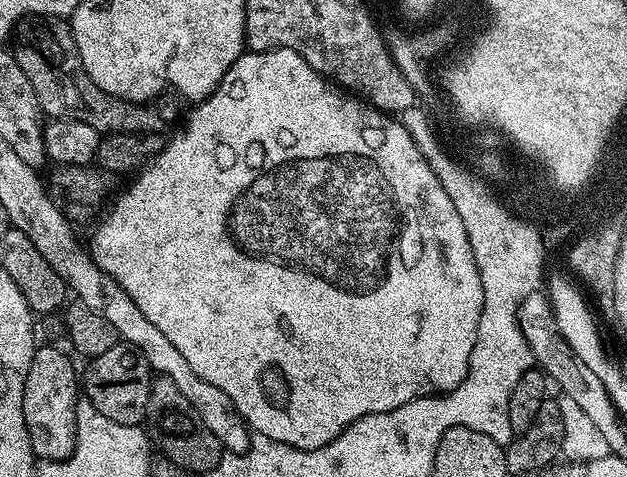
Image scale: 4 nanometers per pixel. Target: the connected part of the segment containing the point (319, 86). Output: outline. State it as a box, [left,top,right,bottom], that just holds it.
[88,46,484,450]

